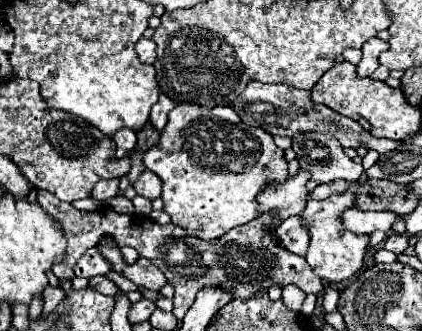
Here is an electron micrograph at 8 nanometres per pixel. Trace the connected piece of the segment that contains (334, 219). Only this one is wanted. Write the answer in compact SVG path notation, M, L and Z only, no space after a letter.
M345 192L345 194L333 194L325 200L307 200L307 208L303 210L303 220L309 226L309 234L311 234L311 242L309 242L309 250L307 250L307 262L313 268L313 272L329 282L329 284L339 284L343 280L349 280L361 266L363 266L363 256L369 244L369 236L357 236L349 230L343 228L341 224L341 212L347 210L347 202L353 202L355 194Z

